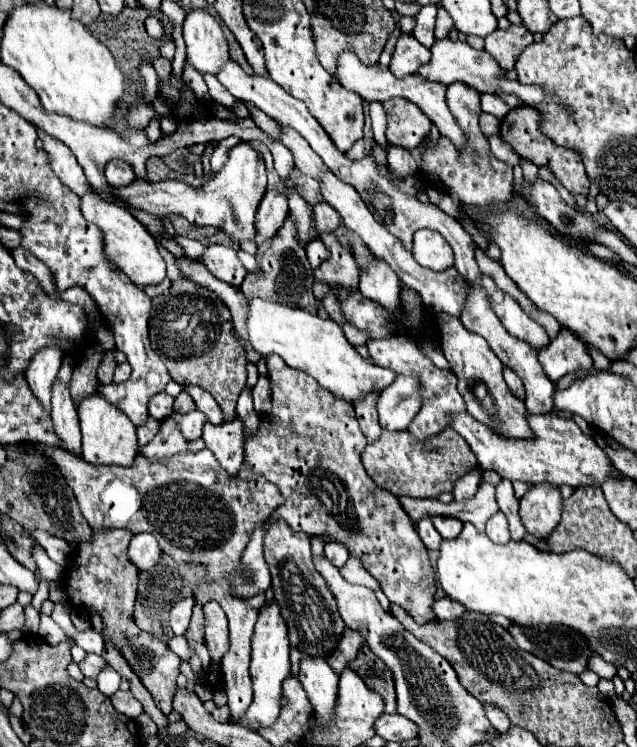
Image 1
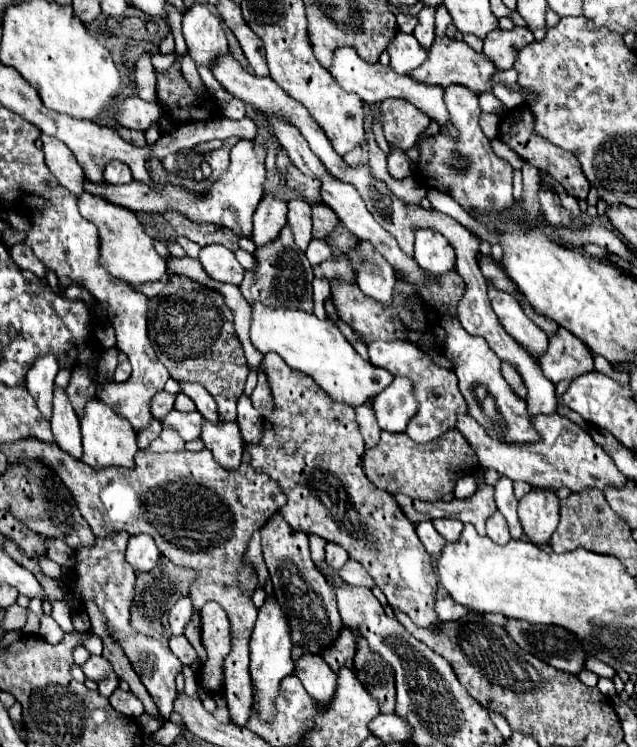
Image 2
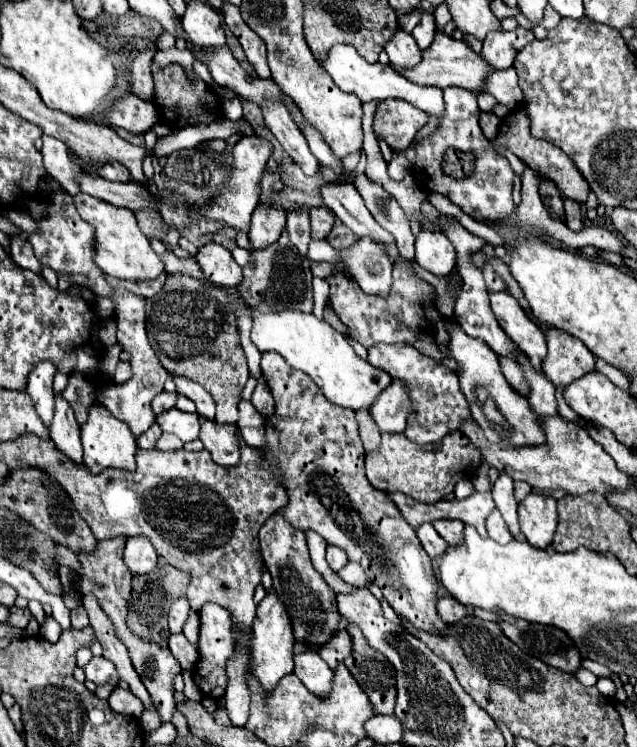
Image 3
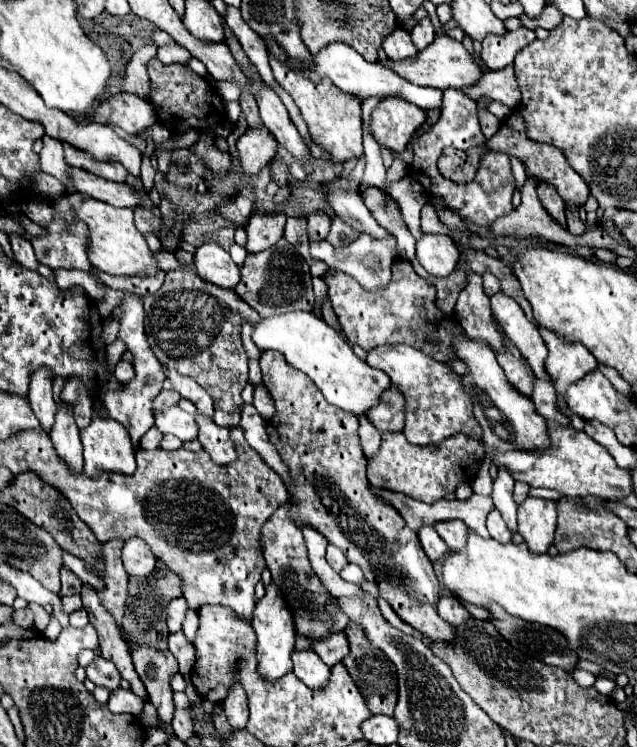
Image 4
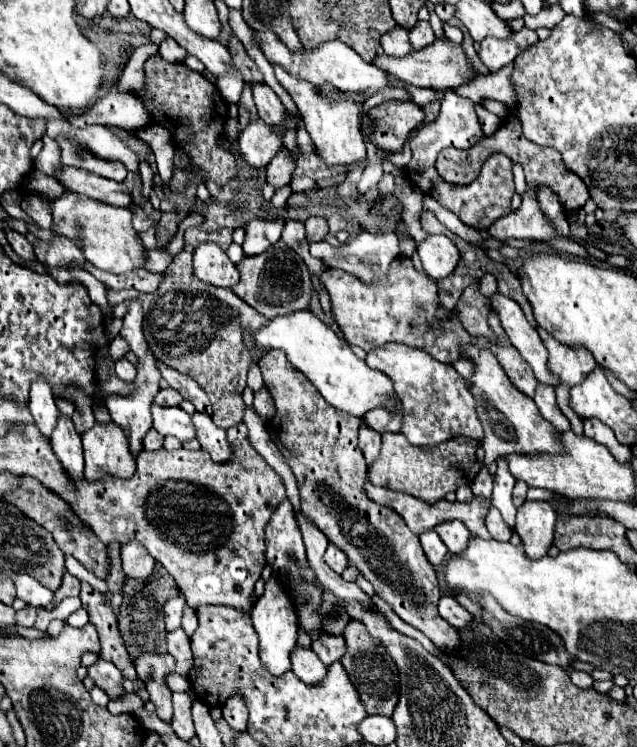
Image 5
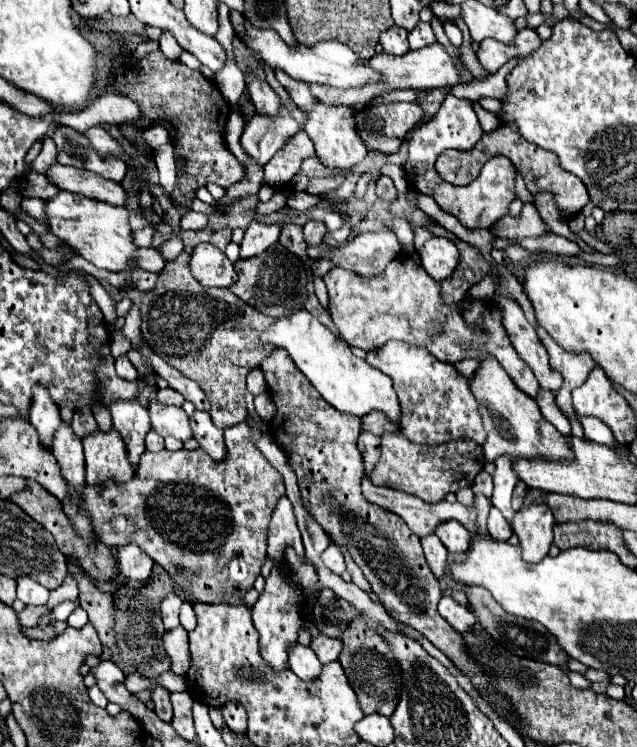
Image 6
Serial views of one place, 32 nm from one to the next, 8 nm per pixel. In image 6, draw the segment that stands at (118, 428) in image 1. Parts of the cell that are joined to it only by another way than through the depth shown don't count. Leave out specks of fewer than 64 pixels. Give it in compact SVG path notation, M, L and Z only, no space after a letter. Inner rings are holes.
M118 430L90 432L82 438L86 456L86 482L102 484L104 480L126 482L134 476L134 466L128 460L124 438Z

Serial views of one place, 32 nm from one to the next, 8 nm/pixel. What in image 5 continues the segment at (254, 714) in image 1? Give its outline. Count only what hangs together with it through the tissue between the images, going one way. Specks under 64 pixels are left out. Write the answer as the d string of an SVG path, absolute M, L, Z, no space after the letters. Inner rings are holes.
M268 580L266 582L266 590L262 594L262 598L256 600L252 612L252 626L258 632L260 638L260 646L258 646L258 654L262 660L262 666L272 674L272 676L282 676L284 672L290 670L290 652L296 646L296 616L292 616L292 604L288 604L288 596L284 596L284 592L280 592L280 584L276 584L276 580Z

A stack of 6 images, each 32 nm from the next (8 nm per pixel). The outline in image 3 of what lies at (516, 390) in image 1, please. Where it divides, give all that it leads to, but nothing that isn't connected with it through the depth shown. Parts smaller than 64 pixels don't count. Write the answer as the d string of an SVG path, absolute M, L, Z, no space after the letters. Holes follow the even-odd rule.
M500 360L504 378L508 380L508 384L520 394L520 396L528 396L528 384L524 384L524 374L520 372L520 368L516 368L516 364L512 364L512 360Z

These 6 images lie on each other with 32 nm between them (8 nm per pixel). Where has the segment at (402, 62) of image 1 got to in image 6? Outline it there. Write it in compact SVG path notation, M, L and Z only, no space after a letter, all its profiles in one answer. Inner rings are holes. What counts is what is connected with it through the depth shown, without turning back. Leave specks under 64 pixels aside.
M392 26L390 30L382 32L380 34L380 44L384 48L386 54L392 54L392 56L404 56L410 46L408 46L408 32L400 26Z

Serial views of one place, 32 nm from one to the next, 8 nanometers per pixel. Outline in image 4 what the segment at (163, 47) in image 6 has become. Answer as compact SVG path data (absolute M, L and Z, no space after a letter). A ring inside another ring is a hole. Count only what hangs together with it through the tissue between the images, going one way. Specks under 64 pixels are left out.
M176 42L164 46L164 48L158 48L158 54L156 54L156 60L160 60L162 64L178 63L188 65L191 59L191 54L184 47L178 46Z

